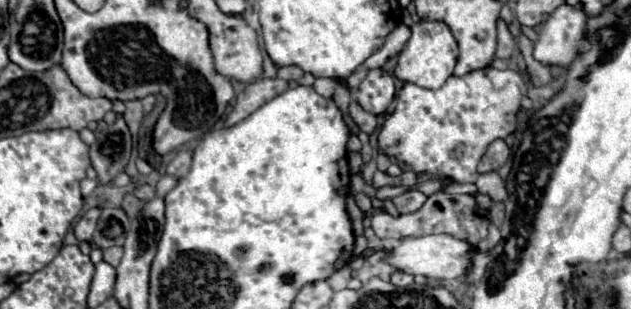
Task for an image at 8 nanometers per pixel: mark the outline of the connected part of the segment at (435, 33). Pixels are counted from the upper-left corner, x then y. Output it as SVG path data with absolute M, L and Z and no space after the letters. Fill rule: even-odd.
M420 21L412 25L412 37L404 45L402 53L398 55L398 63L394 75L400 81L420 85L424 89L440 89L442 83L452 75L458 57L458 43L450 29L438 21Z

